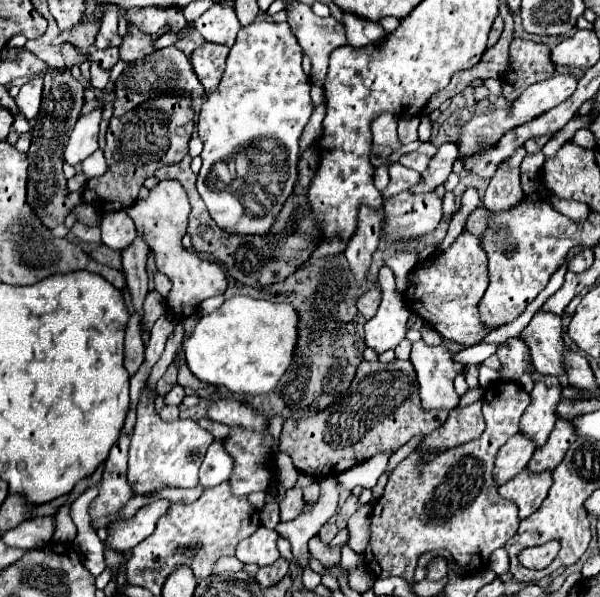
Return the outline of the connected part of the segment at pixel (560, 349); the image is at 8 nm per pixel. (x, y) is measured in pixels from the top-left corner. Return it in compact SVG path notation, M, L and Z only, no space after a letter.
M538 311L532 317L530 325L520 333L520 337L530 347L534 367L538 373L556 375L562 379L568 377L564 359L566 353L570 353L570 349L562 339L562 319L558 315Z

